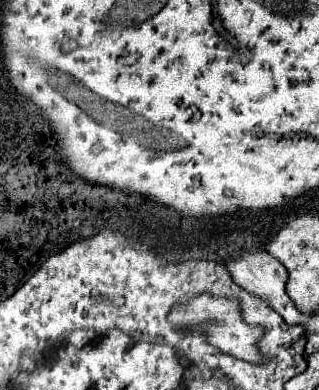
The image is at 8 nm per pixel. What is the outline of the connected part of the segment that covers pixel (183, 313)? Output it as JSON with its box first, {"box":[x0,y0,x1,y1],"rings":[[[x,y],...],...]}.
{"box":[170,295,264,363],"rings":[[[198,295],[198,297],[190,299],[186,305],[178,305],[176,309],[172,309],[170,321],[180,325],[180,327],[184,327],[184,325],[186,327],[198,327],[198,325],[206,323],[204,335],[208,337],[208,343],[218,347],[222,353],[228,353],[228,355],[238,357],[238,359],[246,359],[250,363],[262,361],[262,355],[256,347],[256,341],[262,337],[264,329],[244,323],[242,313],[240,313],[240,303],[236,299],[222,299],[222,297],[214,297],[214,295]]]}

